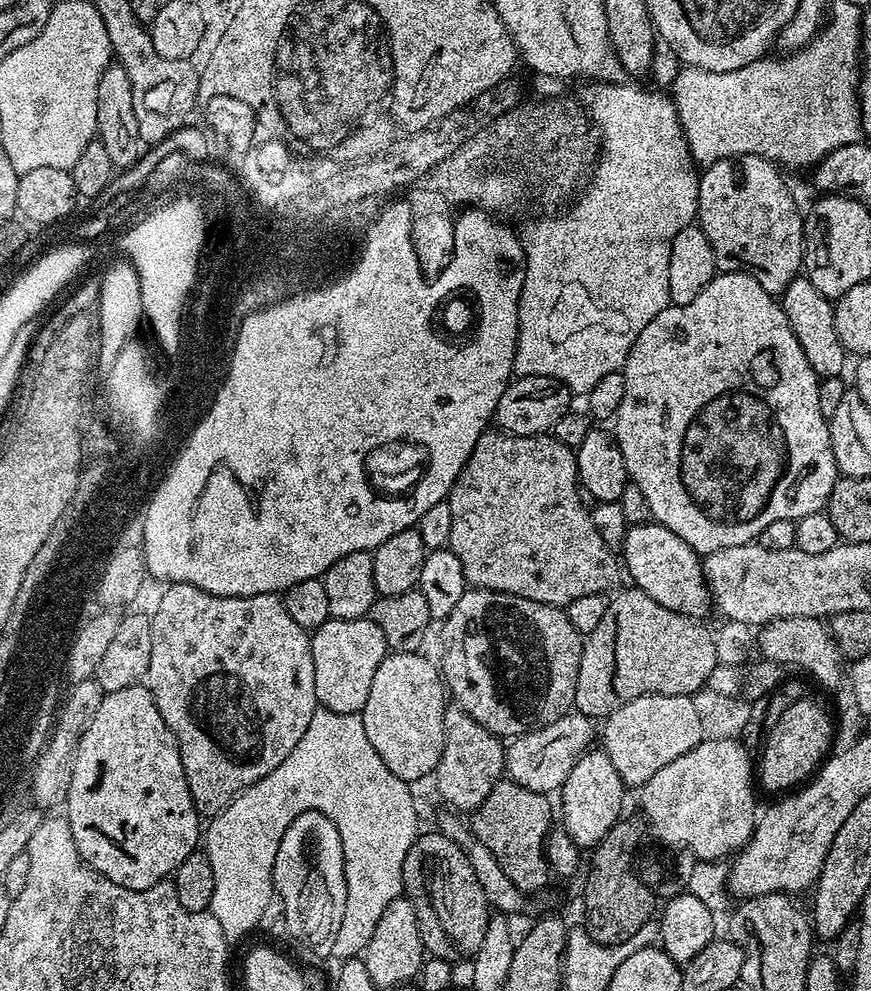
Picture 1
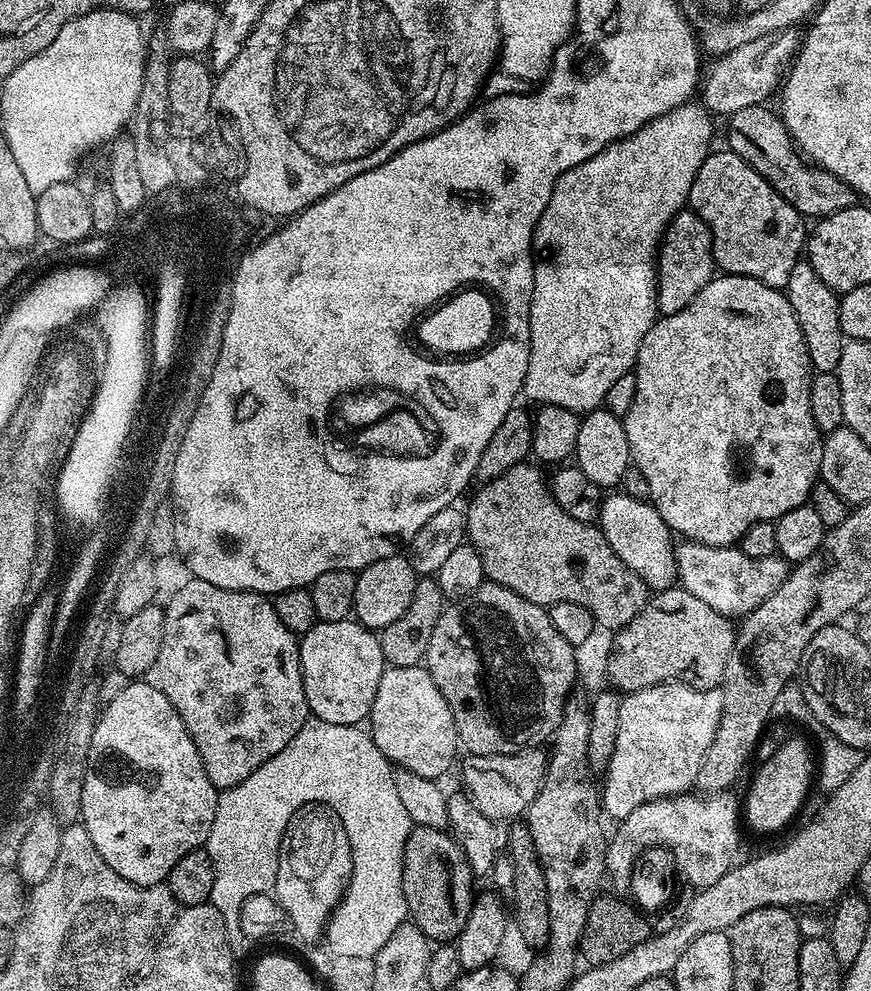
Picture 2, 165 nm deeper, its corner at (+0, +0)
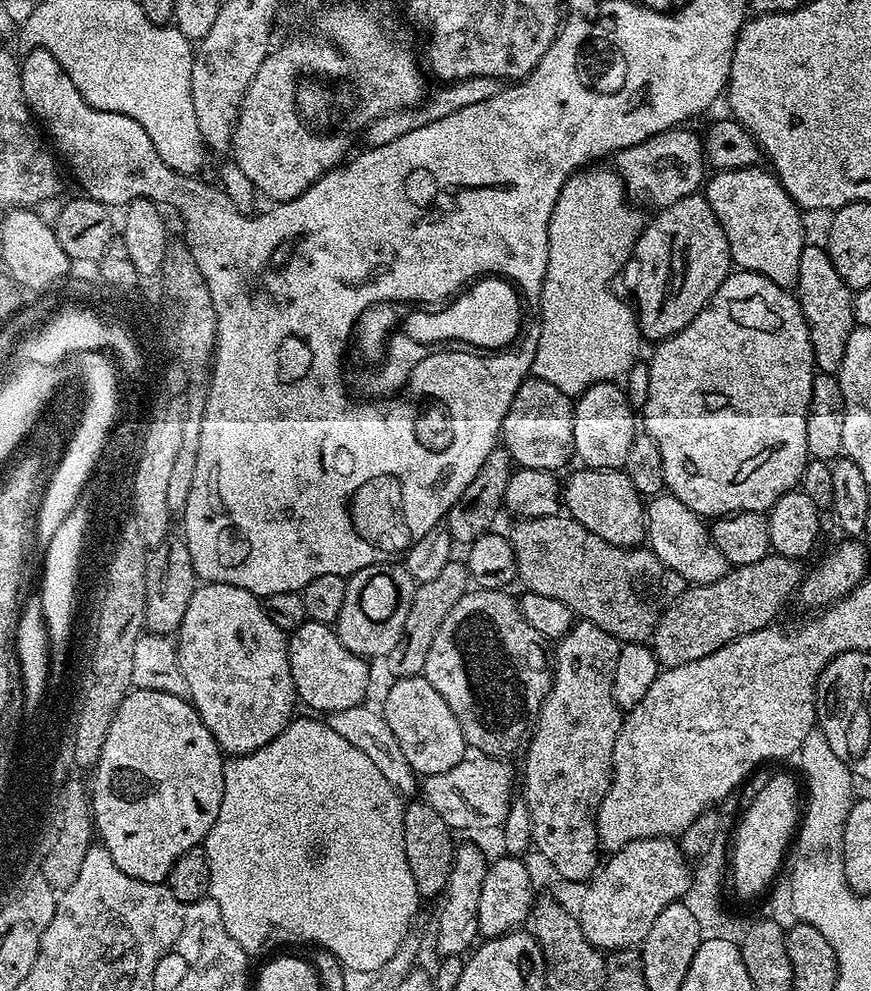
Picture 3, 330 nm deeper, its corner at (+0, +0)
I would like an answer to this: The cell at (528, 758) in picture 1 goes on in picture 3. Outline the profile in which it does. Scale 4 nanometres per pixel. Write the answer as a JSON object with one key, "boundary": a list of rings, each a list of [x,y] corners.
{"boundary":[[[466,758],[454,766],[454,770],[446,770],[446,774],[430,774],[419,781],[418,788],[422,798],[442,817],[449,828],[494,828],[499,829],[511,809],[514,791],[512,791],[512,768],[511,763],[500,758]]]}

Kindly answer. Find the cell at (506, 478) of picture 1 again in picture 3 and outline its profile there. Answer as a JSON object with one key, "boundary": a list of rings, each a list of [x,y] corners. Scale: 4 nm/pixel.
{"boundary":[[[567,514],[543,516],[533,520],[517,519],[515,523],[512,532],[510,531],[510,539],[519,583],[524,583],[523,587],[534,594],[543,594],[545,598],[558,598],[558,602],[570,606],[573,617],[589,620],[618,641],[647,641],[665,610],[684,593],[684,579],[674,570],[670,570],[670,566],[661,562],[647,546],[619,548],[598,538],[598,534],[590,534],[586,526],[582,526]]]}

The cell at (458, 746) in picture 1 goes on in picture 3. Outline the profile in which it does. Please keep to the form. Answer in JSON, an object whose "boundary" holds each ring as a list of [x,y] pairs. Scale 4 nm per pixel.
{"boundary":[[[460,843],[455,845],[450,878],[439,897],[440,909],[436,912],[436,948],[440,951],[441,957],[463,957],[477,943],[480,936],[478,897],[482,895],[482,882],[486,882],[486,870],[489,863],[489,857],[484,857],[484,852],[478,845]]]}

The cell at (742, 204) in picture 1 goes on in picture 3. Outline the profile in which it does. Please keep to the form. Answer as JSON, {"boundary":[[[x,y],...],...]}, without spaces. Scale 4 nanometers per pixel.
{"boundary":[[[763,167],[739,168],[738,170],[716,170],[707,177],[702,194],[710,202],[710,210],[718,218],[722,230],[726,234],[726,242],[730,246],[733,265],[745,272],[756,272],[774,282],[780,288],[795,289],[798,282],[798,262],[802,258],[802,250],[806,243],[804,237],[804,220],[802,210],[786,194],[786,190],[771,171]]]}

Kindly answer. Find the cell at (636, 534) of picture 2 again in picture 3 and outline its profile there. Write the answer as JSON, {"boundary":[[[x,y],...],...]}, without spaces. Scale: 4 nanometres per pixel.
{"boundary":[[[581,467],[580,472],[573,474],[569,480],[565,479],[562,484],[562,504],[567,515],[578,521],[590,534],[598,534],[606,542],[610,542],[619,548],[637,547],[646,536],[646,504],[640,492],[634,490],[634,482],[622,470],[609,470],[606,468]]]}

